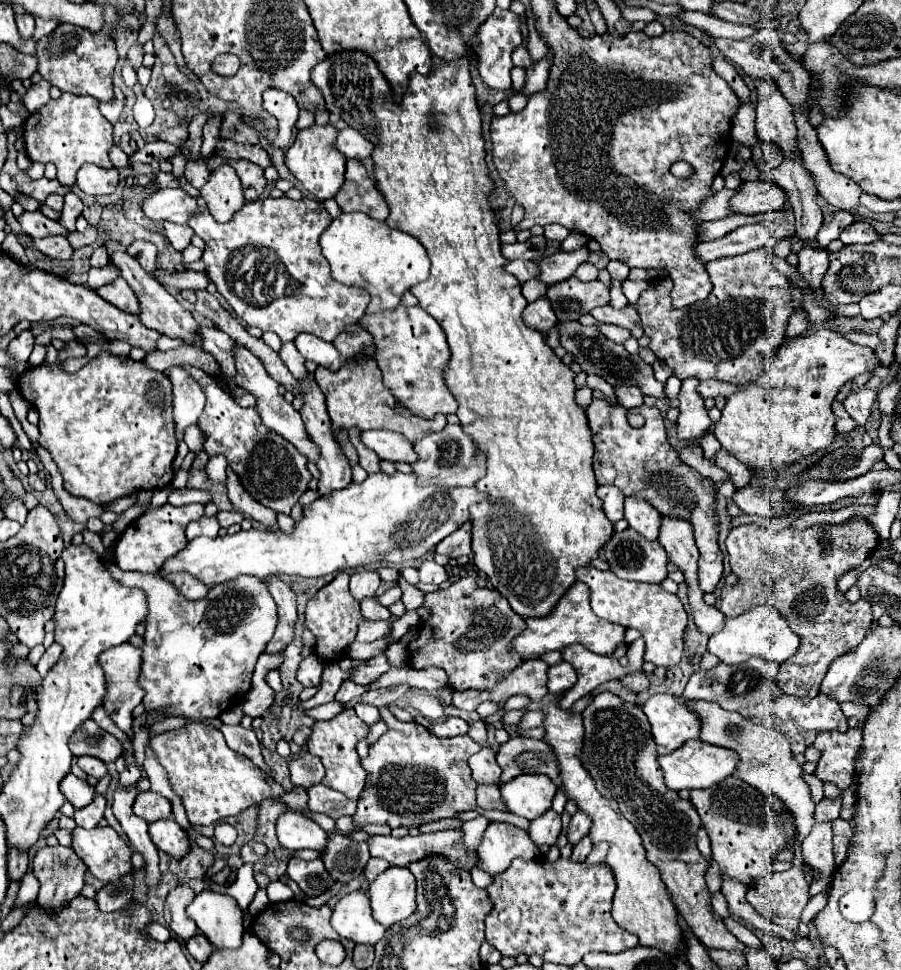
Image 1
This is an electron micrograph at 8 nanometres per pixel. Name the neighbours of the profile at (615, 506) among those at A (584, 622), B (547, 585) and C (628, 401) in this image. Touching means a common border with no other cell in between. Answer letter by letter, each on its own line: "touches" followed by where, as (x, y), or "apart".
A: apart
B: touches (602, 506)
C: apart

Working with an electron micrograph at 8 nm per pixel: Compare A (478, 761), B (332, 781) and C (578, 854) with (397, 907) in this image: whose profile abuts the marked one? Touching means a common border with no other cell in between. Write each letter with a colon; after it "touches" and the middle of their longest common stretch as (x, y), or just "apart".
A: apart
B: apart
C: apart

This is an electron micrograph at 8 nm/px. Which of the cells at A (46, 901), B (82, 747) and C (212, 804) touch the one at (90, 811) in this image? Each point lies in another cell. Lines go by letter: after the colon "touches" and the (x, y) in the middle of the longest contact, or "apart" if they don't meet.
A: apart
B: apart
C: apart

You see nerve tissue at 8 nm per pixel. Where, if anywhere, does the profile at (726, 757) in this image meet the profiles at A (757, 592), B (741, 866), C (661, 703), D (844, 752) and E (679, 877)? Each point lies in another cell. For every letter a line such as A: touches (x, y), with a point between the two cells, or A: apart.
A: apart
B: touches (714, 784)
C: touches (680, 746)
D: apart
E: touches (662, 776)

